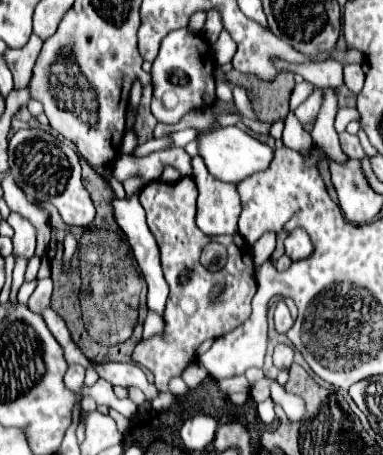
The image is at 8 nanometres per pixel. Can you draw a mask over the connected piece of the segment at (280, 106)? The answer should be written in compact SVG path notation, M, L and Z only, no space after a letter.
M232 69L228 73L228 81L234 85L242 85L246 91L258 97L252 103L252 109L258 113L260 121L276 123L288 115L288 101L294 87L292 73L280 73L274 81L262 81L254 75Z

